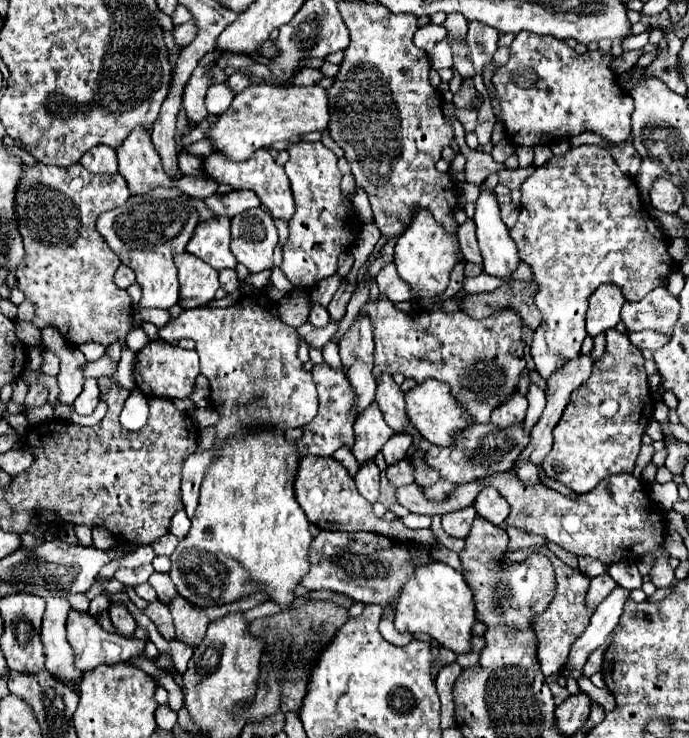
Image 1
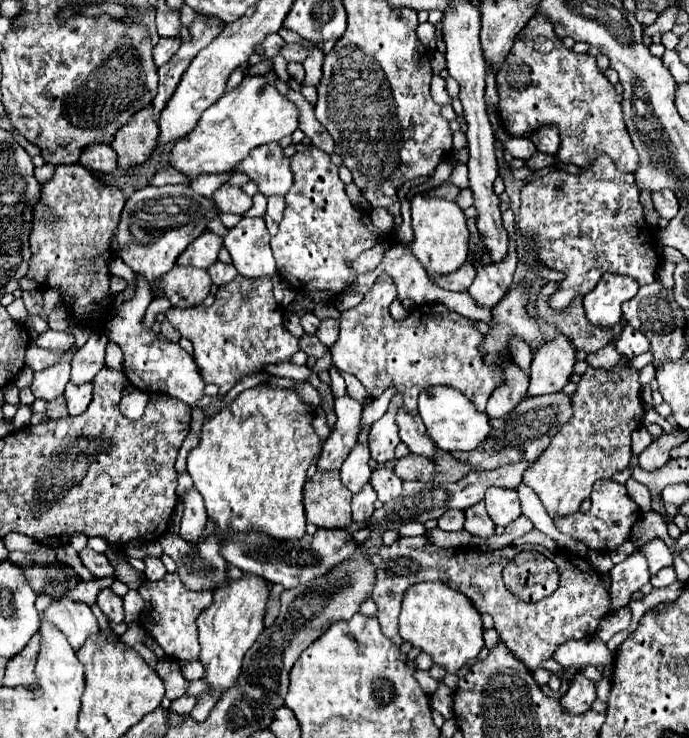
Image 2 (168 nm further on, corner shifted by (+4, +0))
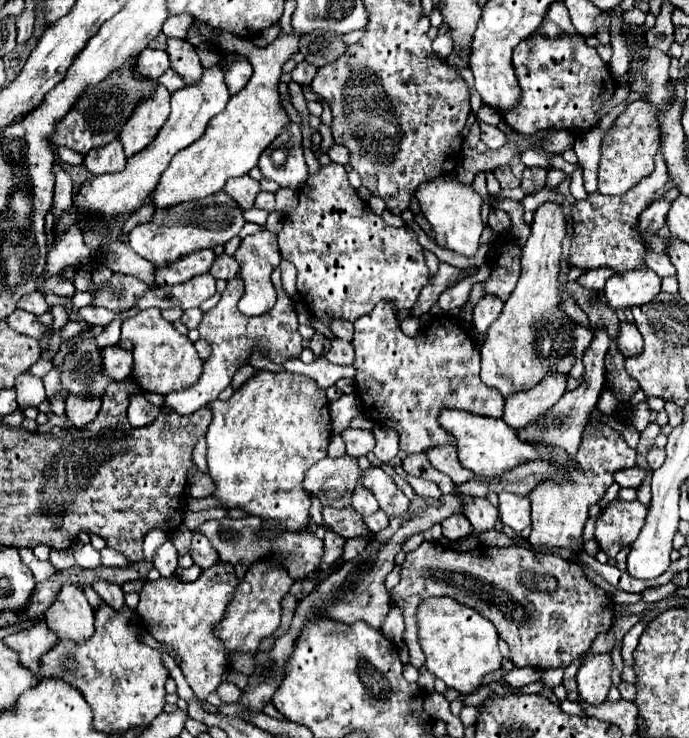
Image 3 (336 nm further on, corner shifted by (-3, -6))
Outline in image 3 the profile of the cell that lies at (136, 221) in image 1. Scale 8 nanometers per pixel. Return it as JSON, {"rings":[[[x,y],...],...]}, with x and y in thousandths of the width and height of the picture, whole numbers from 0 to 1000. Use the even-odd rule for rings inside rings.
{"rings":[[[313,260],[293,271],[226,282],[215,301],[200,304],[189,312],[189,336],[229,363],[255,355],[276,341],[311,336],[313,331],[328,331],[334,322],[345,320],[351,306],[354,295],[345,276],[340,276],[340,271],[334,271],[325,260]]]}

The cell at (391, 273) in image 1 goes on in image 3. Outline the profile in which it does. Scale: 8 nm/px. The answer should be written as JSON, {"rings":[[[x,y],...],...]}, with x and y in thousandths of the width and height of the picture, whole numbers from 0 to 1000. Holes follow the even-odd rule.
{"rings":[[[485,220],[464,225],[462,233],[450,236],[433,263],[435,276],[412,298],[412,312],[403,317],[403,331],[406,347],[430,360],[433,398],[459,431],[473,439],[485,431],[502,431],[514,436],[520,428],[534,425],[549,407],[569,407],[575,420],[595,420],[604,412],[610,393],[624,377],[624,366],[615,355],[612,333],[607,331],[598,309],[560,306],[554,295],[546,293],[534,276],[517,266],[499,225]]]}

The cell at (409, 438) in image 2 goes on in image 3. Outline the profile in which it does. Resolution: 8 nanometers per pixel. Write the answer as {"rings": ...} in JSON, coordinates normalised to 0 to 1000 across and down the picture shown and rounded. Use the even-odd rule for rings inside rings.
{"rings":[[[630,604],[630,607],[621,607],[618,618],[621,618],[624,629],[633,637],[650,642],[659,656],[671,656],[671,653],[688,648],[688,640],[671,634],[671,629],[665,626],[665,615],[662,615],[659,604]]]}

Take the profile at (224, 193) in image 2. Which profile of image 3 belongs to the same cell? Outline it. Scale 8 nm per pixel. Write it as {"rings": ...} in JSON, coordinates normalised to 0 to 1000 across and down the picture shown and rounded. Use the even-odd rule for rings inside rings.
{"rings":[[[348,238],[340,244],[331,244],[325,252],[325,260],[351,282],[351,285],[363,285],[369,282],[369,268],[377,260],[377,252],[372,244],[366,244],[363,238]]]}

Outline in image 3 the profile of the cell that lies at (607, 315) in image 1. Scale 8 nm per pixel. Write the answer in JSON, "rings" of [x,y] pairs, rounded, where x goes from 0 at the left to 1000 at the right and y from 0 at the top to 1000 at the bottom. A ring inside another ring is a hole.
{"rings":[[[903,369],[882,377],[877,404],[888,420],[909,420],[929,412],[940,412],[955,396],[958,377],[952,374],[952,369]]]}

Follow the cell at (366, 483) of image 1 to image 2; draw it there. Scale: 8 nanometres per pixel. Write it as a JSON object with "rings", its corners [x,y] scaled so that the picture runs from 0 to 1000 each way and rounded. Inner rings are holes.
{"rings":[[[530,656],[527,664],[521,669],[512,672],[512,707],[530,707],[538,702],[541,696],[541,680],[547,678],[544,664],[538,661],[538,656]]]}

